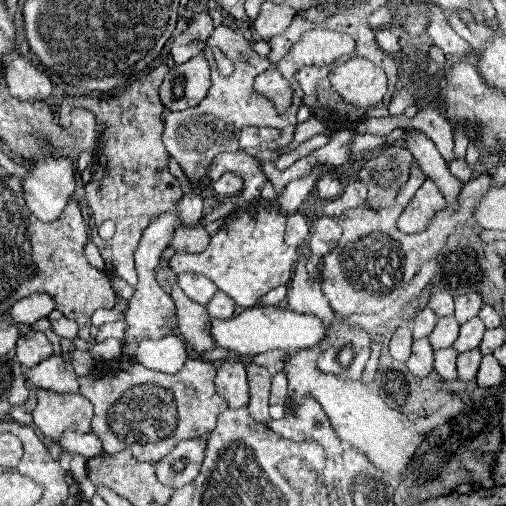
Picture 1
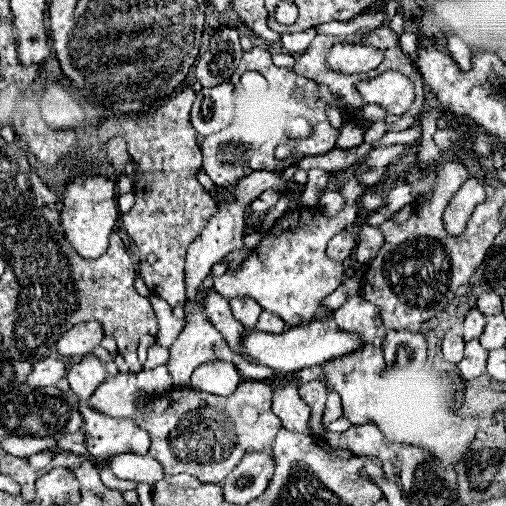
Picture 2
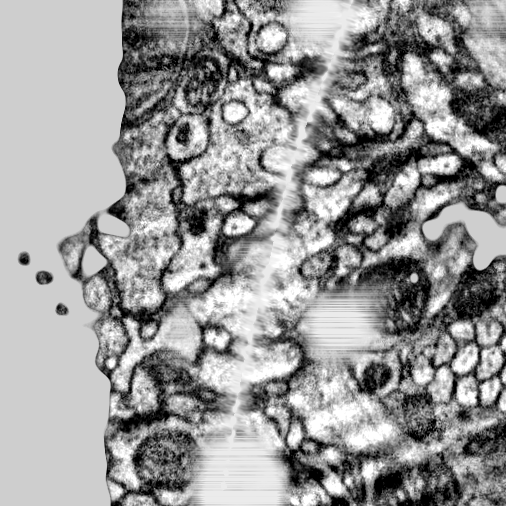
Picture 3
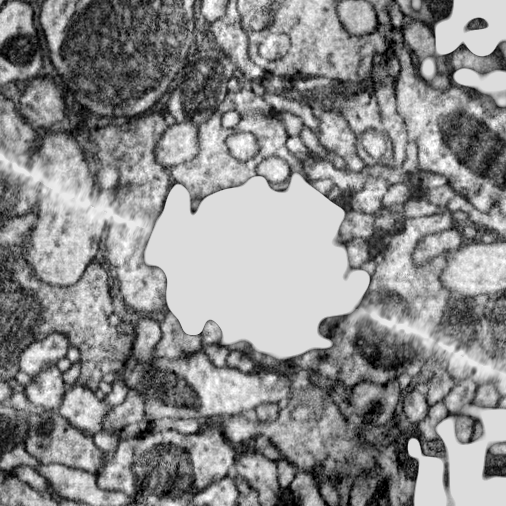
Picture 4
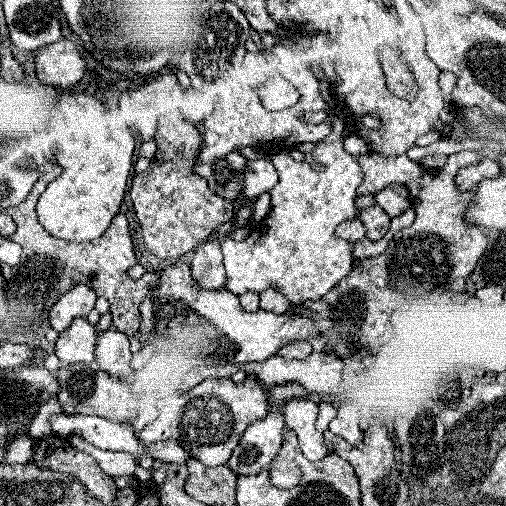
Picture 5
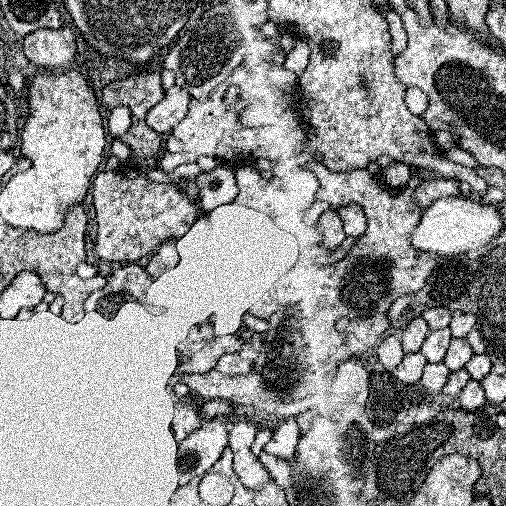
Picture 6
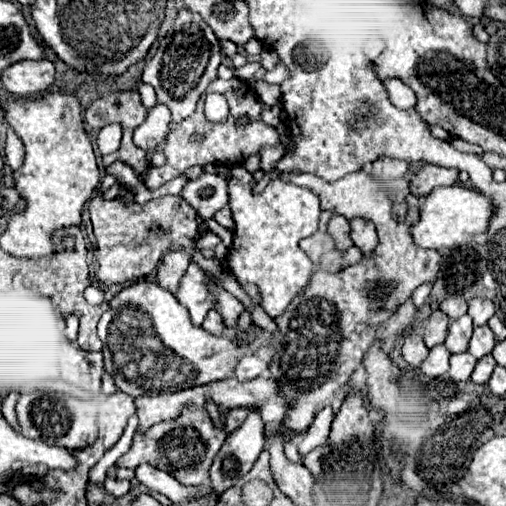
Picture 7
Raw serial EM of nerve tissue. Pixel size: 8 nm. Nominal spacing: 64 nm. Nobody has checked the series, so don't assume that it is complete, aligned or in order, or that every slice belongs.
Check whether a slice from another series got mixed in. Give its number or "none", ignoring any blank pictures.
none

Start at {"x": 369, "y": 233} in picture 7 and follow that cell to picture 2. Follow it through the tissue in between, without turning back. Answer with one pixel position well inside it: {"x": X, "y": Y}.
{"x": 371, "y": 202}

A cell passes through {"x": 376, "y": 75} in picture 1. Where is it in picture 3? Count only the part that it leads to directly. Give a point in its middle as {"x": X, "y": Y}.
{"x": 378, "y": 112}

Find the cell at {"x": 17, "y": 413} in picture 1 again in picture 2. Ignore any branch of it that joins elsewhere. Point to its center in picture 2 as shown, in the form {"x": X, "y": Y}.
{"x": 73, "y": 442}

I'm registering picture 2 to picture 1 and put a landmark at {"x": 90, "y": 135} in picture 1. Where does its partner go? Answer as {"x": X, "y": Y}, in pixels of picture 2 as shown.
{"x": 126, "y": 163}

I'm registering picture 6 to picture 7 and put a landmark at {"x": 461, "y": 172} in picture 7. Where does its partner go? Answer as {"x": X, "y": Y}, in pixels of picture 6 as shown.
{"x": 461, "y": 184}

